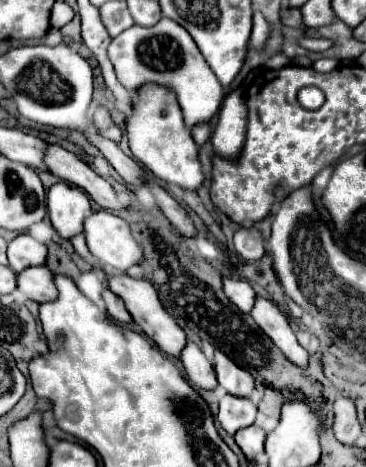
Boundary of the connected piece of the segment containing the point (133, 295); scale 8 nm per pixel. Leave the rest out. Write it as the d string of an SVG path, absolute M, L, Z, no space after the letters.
M114 274L108 278L110 290L114 294L118 294L124 302L126 302L126 310L130 312L134 324L140 326L140 330L156 342L158 350L162 354L166 354L168 358L180 358L184 346L186 346L186 334L184 330L174 322L174 318L170 318L170 314L166 314L166 310L162 310L162 304L158 302L158 292L154 290L154 286L150 286L150 282L146 280L136 280L124 274Z

